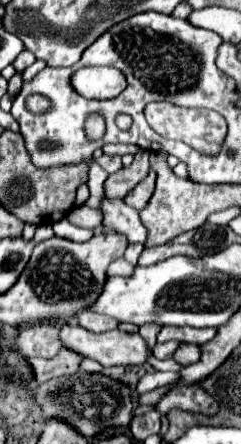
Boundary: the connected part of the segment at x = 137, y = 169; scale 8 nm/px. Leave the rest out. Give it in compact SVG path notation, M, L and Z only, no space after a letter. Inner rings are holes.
M139 150L129 168L121 168L105 182L105 194L109 198L125 198L149 172L149 152Z

